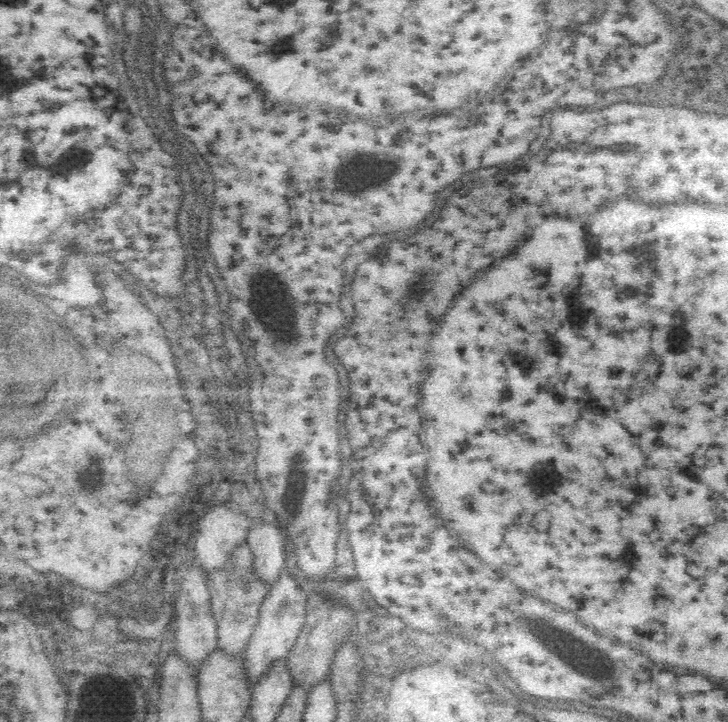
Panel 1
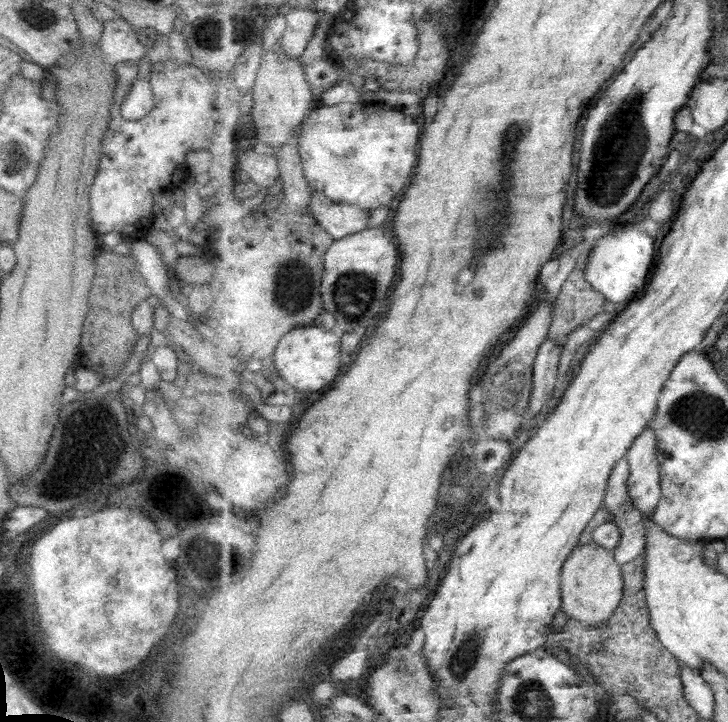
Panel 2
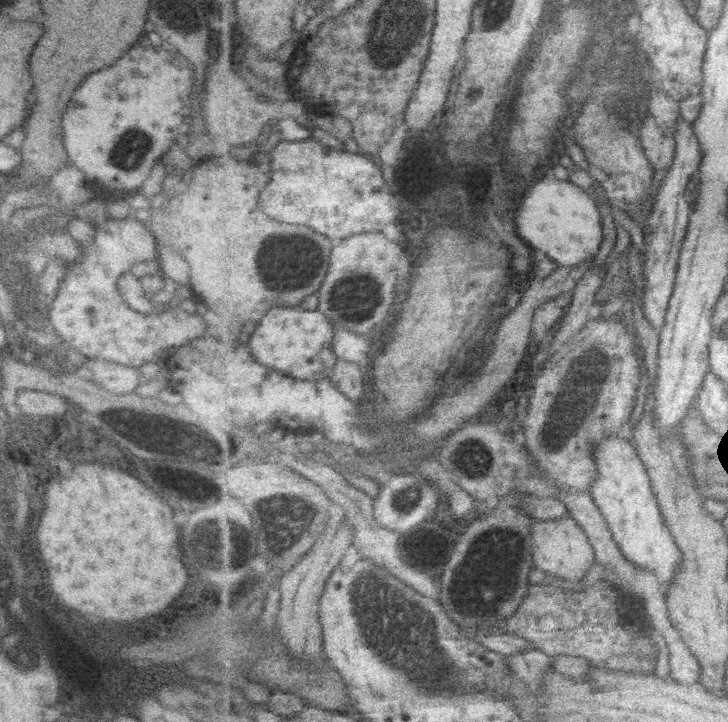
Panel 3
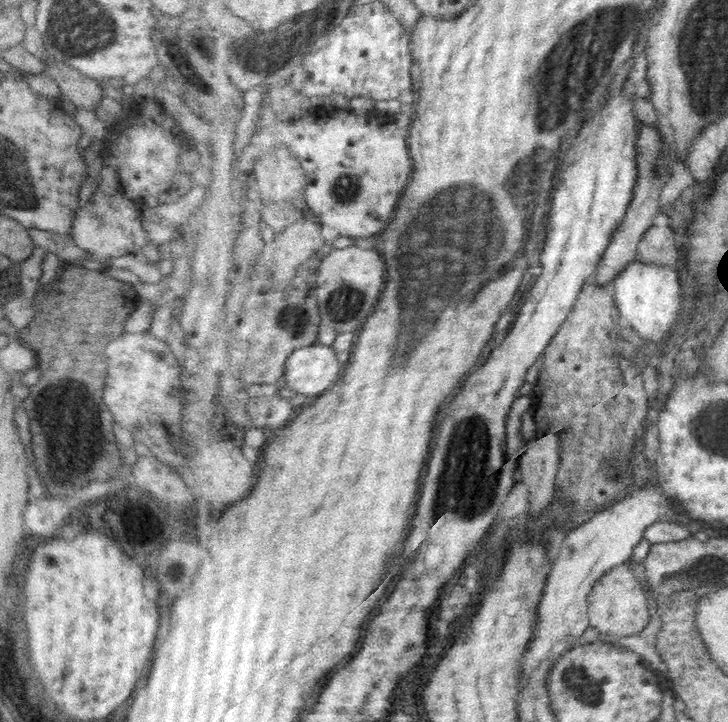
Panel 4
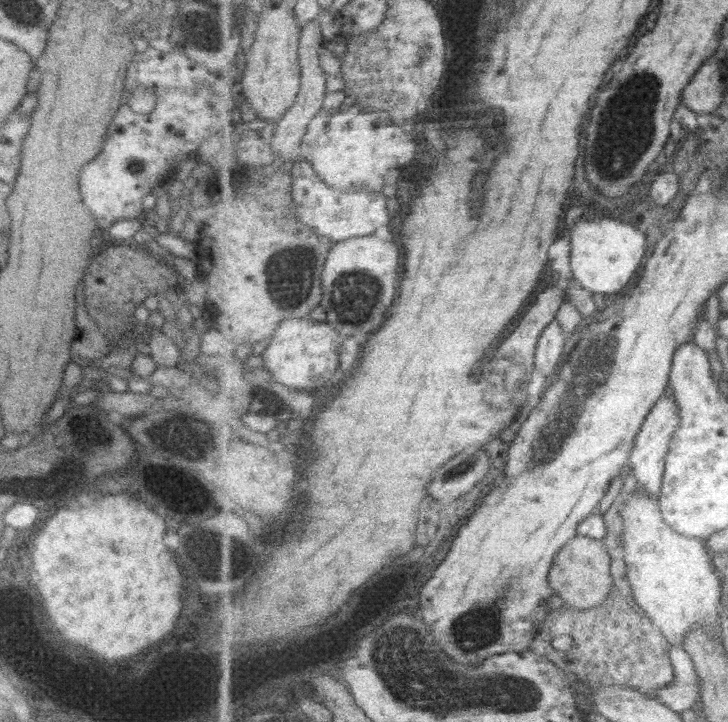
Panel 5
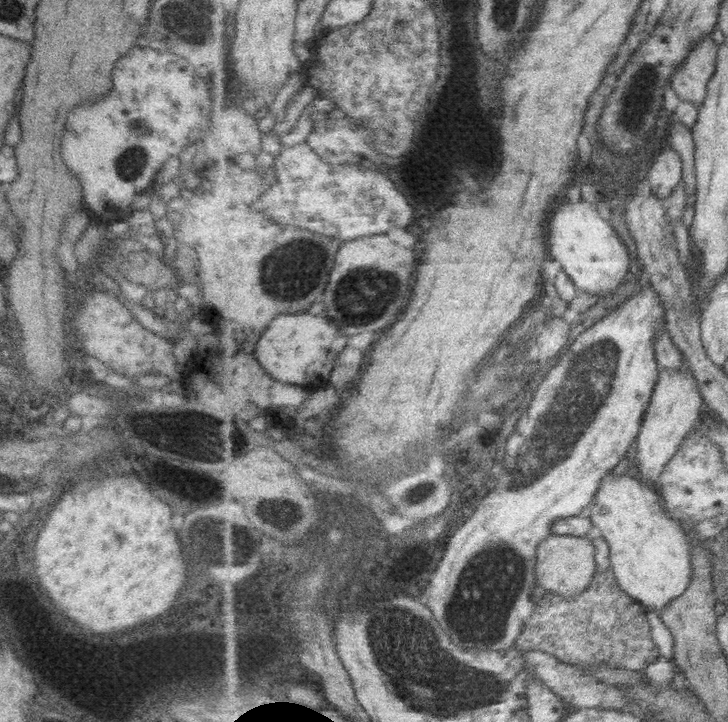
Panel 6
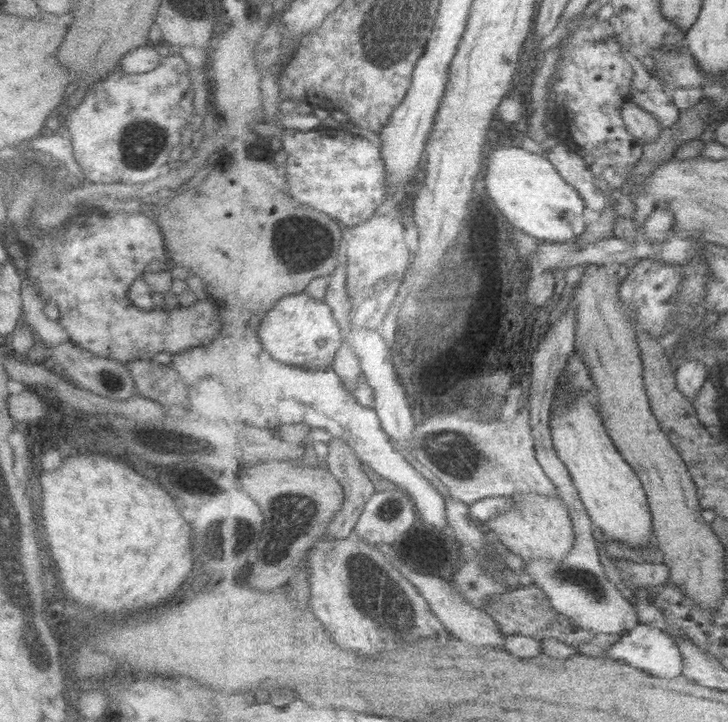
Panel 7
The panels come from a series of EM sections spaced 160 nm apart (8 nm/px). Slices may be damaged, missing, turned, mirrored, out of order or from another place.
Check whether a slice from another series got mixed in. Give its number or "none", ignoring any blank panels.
1

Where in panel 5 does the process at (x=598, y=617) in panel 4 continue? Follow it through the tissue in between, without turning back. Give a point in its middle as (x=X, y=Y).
(x=583, y=575)

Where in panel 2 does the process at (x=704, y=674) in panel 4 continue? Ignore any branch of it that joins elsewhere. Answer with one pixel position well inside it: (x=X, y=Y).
(x=625, y=653)

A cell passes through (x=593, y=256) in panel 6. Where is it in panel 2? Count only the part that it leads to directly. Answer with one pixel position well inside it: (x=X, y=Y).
(x=620, y=264)

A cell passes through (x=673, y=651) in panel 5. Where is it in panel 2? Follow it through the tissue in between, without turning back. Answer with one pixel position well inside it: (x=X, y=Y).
(x=701, y=696)

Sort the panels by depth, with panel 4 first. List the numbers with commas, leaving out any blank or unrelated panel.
4, 2, 5, 6, 3, 7

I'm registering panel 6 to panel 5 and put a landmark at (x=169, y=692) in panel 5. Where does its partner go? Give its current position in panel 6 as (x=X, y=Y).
(x=165, y=677)

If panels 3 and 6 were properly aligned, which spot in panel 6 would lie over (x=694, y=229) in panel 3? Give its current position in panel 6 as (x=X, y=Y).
(x=691, y=242)

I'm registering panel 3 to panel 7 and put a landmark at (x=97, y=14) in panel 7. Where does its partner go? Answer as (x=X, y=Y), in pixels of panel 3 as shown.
(x=86, y=0)

